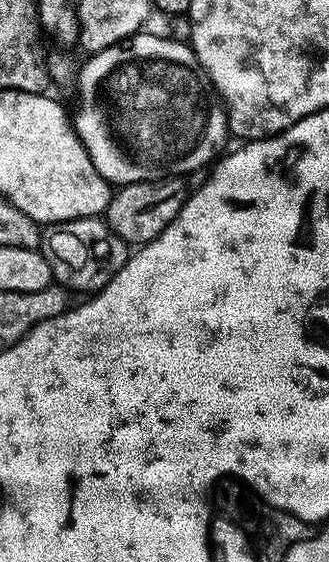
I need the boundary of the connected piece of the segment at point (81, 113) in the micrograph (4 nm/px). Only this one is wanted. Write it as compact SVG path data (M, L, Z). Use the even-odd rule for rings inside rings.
M137 33L133 35L132 38L125 39L123 43L117 43L115 47L108 47L105 51L91 54L88 60L85 61L84 68L82 68L81 71L79 68L78 71L78 79L80 75L80 85L88 94L108 95L108 99L100 99L97 103L82 104L76 111L76 119L74 115L74 130L80 139L80 144L86 149L86 153L90 157L90 161L94 165L96 172L99 173L109 185L115 185L117 188L129 187L135 183L172 181L177 177L184 177L180 175L188 175L191 171L198 170L199 167L206 166L205 168L207 168L209 164L225 150L224 142L230 139L228 112L225 111L224 104L220 102L219 98L212 96L214 91L212 82L208 80L208 74L206 74L204 68L200 66L198 57L192 51L191 46L189 46L187 42L179 43L176 39L163 39L160 35L144 34L145 33Z

